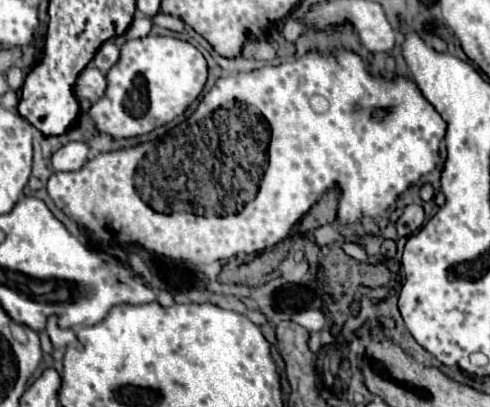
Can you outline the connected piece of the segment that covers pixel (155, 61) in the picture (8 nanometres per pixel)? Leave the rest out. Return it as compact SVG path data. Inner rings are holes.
M167 35L129 39L119 47L119 63L107 71L107 91L89 107L95 129L111 139L151 133L155 127L183 115L207 83L207 61L197 47Z

